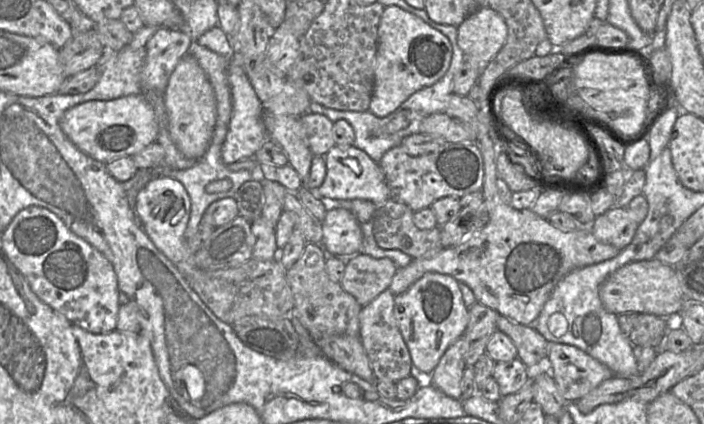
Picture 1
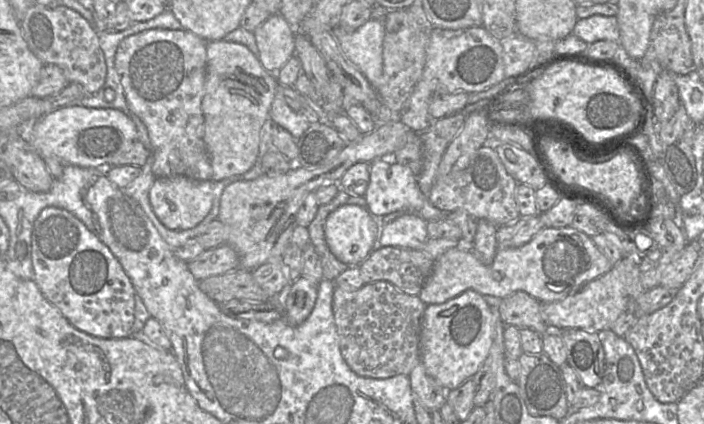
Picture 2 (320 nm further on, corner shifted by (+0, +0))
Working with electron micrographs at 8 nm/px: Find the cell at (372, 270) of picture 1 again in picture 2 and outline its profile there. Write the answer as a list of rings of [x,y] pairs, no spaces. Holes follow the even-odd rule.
[[[388,246],[374,249],[358,269],[364,284],[386,281],[407,295],[418,296],[434,260],[419,250]]]

